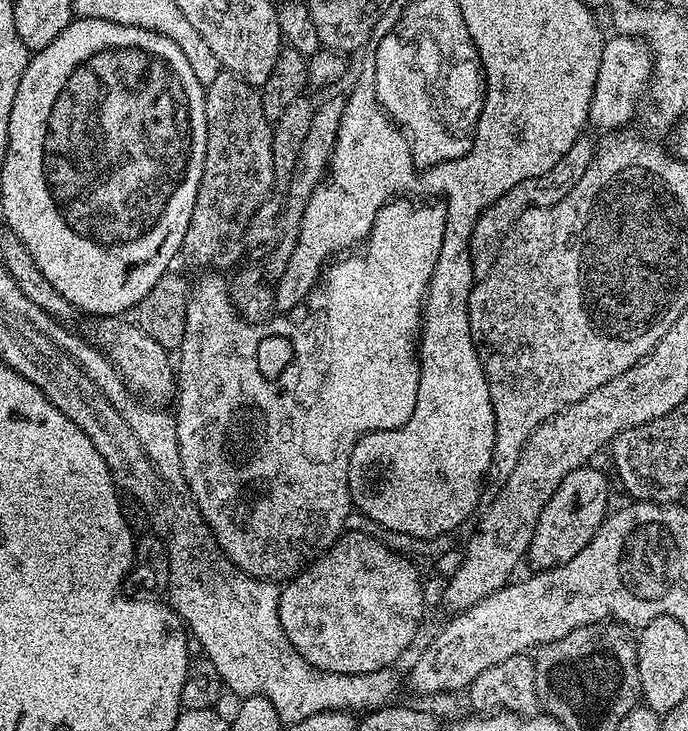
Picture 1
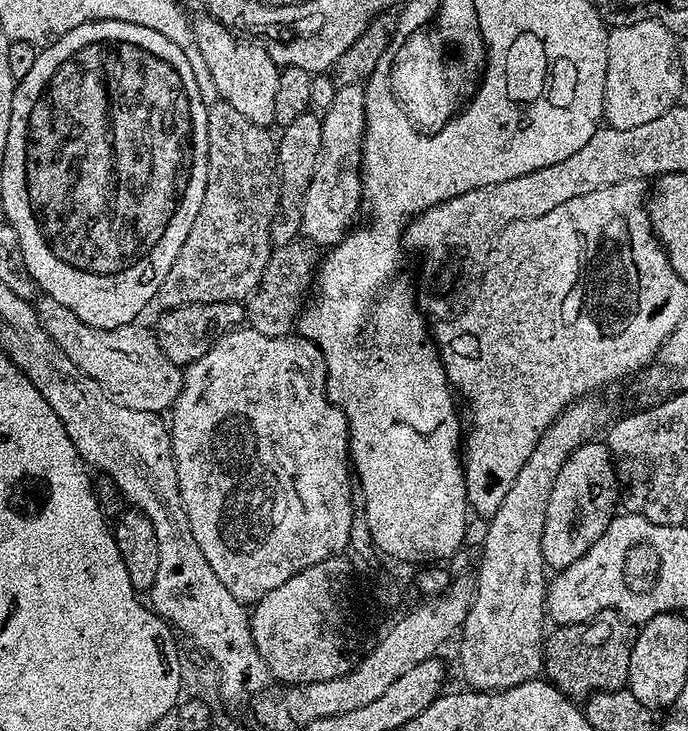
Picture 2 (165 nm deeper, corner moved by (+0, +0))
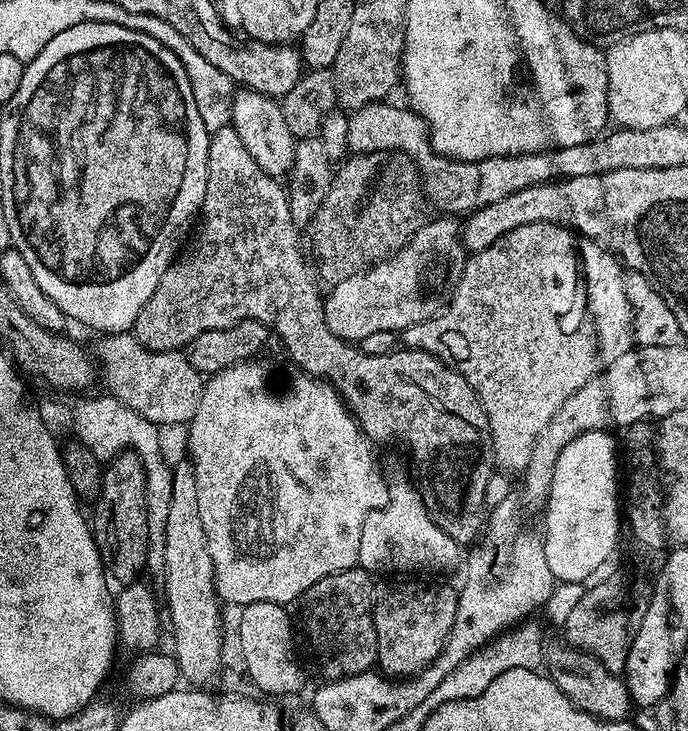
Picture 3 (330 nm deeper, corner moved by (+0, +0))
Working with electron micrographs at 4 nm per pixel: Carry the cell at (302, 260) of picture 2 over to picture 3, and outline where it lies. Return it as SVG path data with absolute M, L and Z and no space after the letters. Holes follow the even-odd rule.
M405 152L349 155L335 169L330 190L306 228L319 283L331 286L346 282L350 274L362 272L376 261L392 256L425 224L424 208L426 198L418 170Z

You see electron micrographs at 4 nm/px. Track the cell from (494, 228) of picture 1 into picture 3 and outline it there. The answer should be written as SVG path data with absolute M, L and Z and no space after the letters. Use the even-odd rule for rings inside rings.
M456 218L436 219L440 220L429 219L425 222L392 256L376 261L372 267L365 268L362 272L350 274L346 282L331 285L329 292L332 293L323 297L324 317L326 326L335 336L340 340L360 342L356 340L368 340L383 332L403 333L405 328L440 315L464 272L466 249L461 221Z

